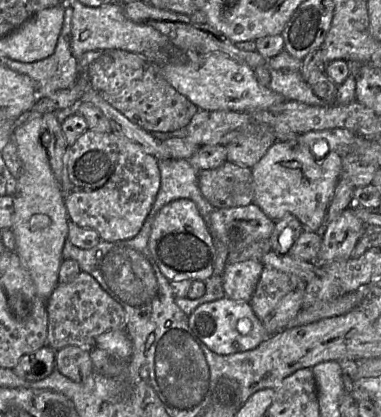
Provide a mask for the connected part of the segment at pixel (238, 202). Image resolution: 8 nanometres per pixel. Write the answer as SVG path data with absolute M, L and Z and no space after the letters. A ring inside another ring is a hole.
M228 160L217 168L200 170L198 185L214 208L246 206L254 200L251 168Z

